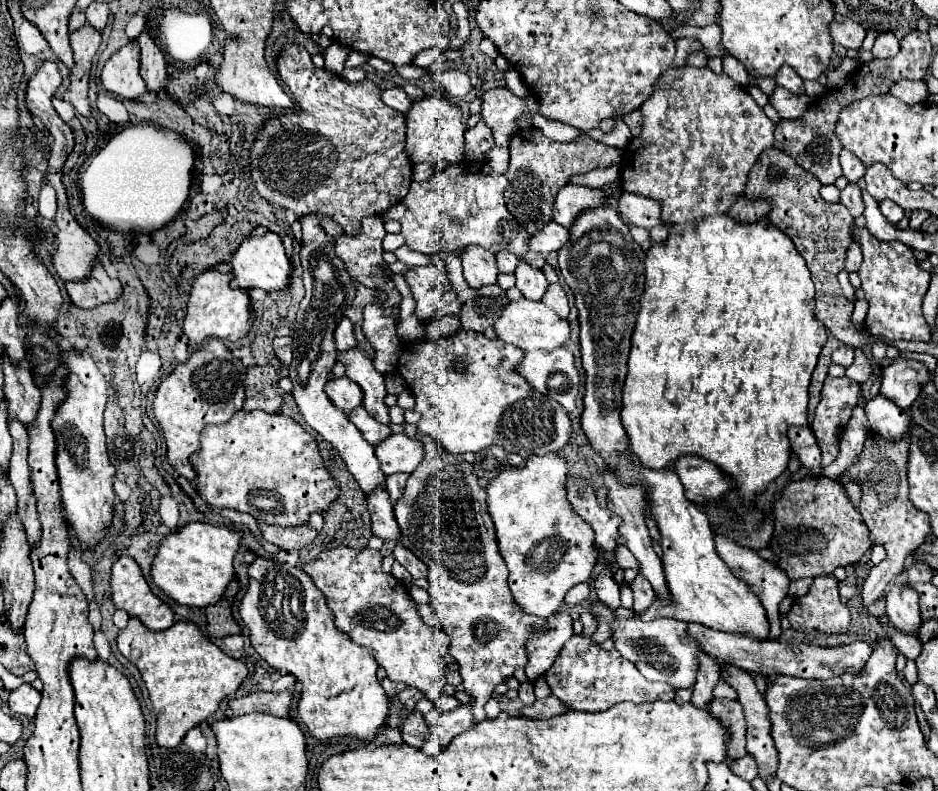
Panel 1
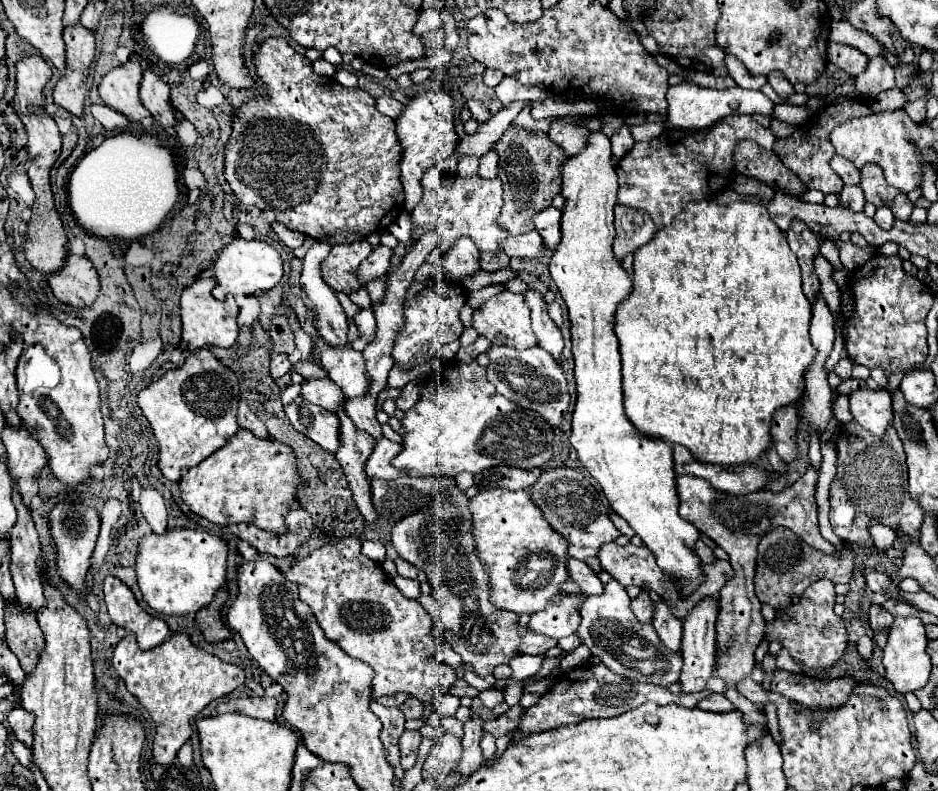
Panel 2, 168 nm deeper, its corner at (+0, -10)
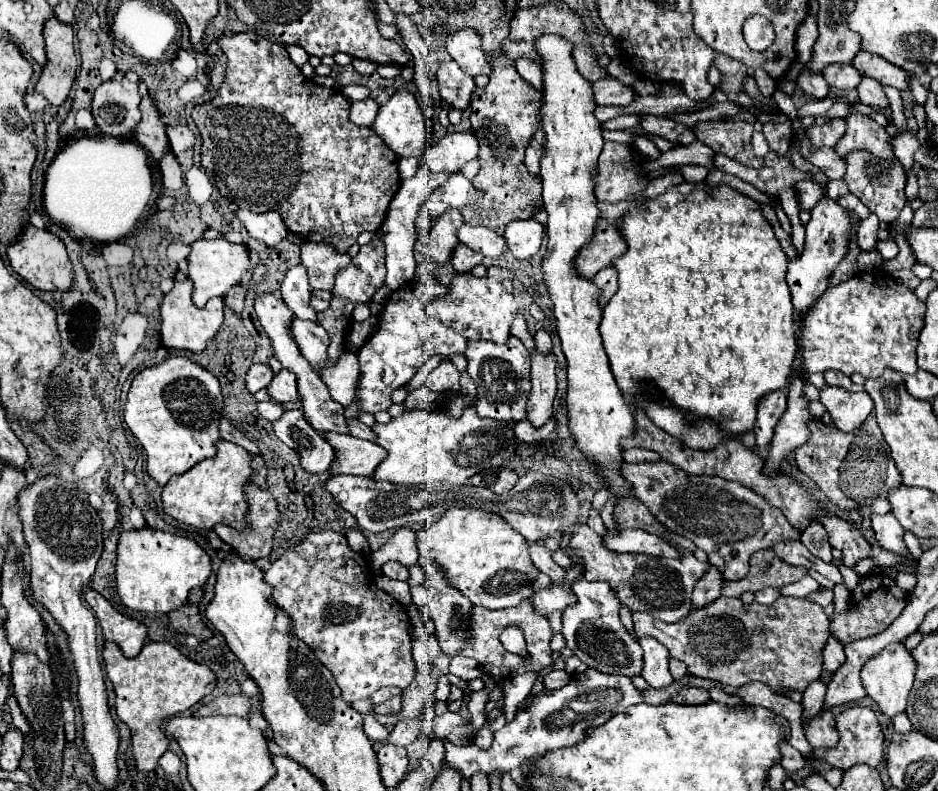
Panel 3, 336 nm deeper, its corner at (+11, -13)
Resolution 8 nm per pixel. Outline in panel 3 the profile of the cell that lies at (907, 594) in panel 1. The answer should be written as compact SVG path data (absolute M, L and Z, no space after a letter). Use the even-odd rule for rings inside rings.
M892 643L890 647L882 649L876 657L872 657L864 669L862 669L862 683L868 691L868 695L878 703L880 711L884 711L890 719L896 713L902 713L906 709L906 701L912 689L912 681L916 675L916 661L908 653L904 643Z

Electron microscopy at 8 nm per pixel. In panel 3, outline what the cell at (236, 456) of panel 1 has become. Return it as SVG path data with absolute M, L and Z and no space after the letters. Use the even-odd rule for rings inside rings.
M220 439L216 443L216 455L210 459L200 461L184 475L174 475L162 491L162 505L164 511L196 529L212 529L216 523L230 525L234 529L246 527L246 483L252 481L254 469L250 467L252 455L226 439Z

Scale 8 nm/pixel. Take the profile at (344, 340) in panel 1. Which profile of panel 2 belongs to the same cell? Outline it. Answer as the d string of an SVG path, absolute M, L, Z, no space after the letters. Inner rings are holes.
M315 242L313 248L309 248L309 252L303 258L303 270L301 270L299 284L309 302L309 306L307 306L309 320L313 324L313 328L319 332L319 336L329 344L347 344L347 316L345 316L335 292L321 280L321 272L319 272L321 260L329 254L329 248L331 248L329 244L319 244L319 242Z

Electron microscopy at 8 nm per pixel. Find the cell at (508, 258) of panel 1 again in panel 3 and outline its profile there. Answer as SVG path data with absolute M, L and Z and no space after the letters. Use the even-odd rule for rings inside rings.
M460 243L460 245L454 249L454 259L452 259L450 263L454 265L454 269L456 269L458 273L468 273L472 267L480 265L482 259L484 259L484 255L478 255L476 251L470 251L466 245Z

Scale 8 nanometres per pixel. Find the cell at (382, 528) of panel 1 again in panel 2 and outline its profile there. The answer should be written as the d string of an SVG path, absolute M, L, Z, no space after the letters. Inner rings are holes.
M337 410L337 416L341 422L341 426L339 426L341 448L337 450L335 458L347 476L349 488L353 492L353 498L355 498L361 514L365 516L365 520L369 524L373 524L373 522L377 522L377 514L373 512L369 484L367 484L367 476L365 476L365 460L369 458L369 452L373 450L373 436L359 430L349 420L345 410Z

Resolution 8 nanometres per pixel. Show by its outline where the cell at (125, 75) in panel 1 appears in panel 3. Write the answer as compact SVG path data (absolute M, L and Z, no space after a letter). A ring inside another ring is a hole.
M110 79L96 87L92 95L92 115L102 133L124 137L140 121L138 83L130 79Z

